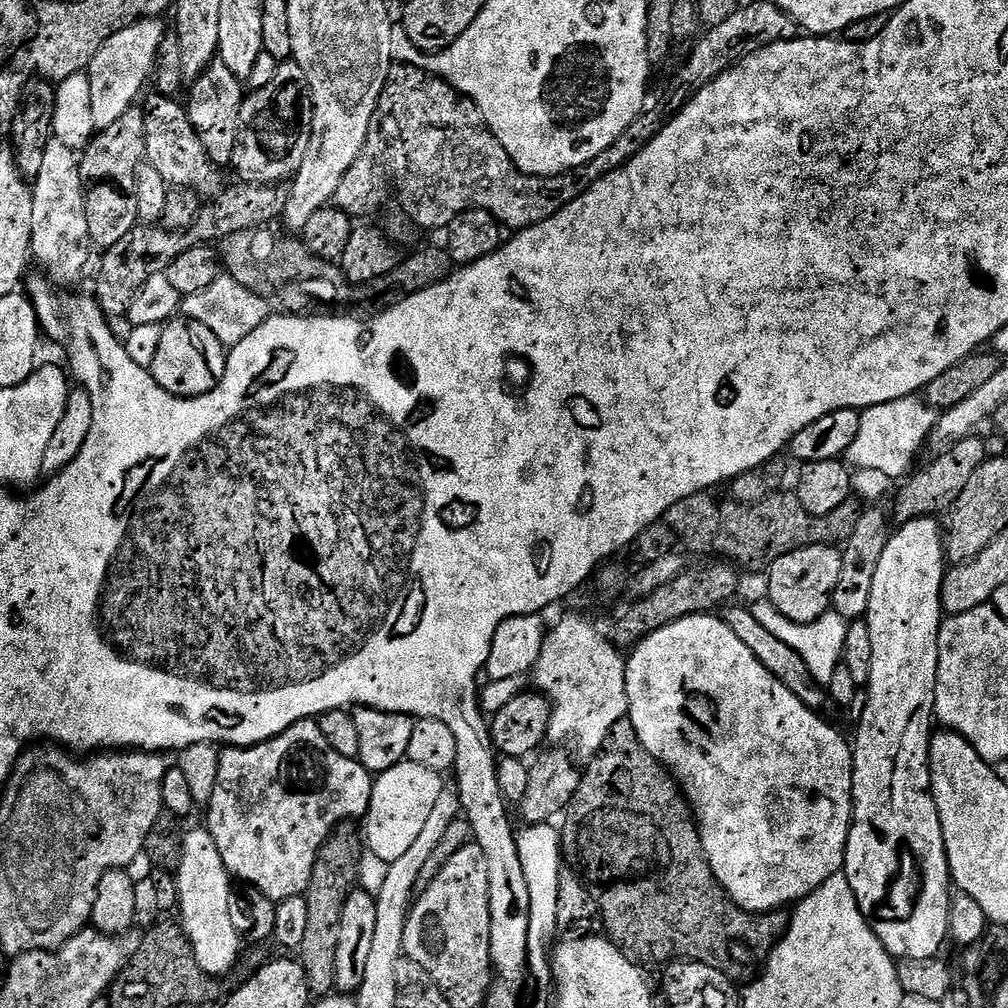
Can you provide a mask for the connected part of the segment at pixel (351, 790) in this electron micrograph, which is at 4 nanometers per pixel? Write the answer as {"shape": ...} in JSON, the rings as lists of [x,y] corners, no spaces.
{"shape":[[[315,719],[299,720],[294,726],[290,726],[281,734],[273,736],[270,740],[263,740],[261,744],[251,746],[228,746],[220,753],[218,762],[218,782],[214,782],[214,794],[207,805],[208,821],[206,827],[208,833],[214,838],[214,846],[218,846],[218,854],[222,854],[222,862],[226,866],[229,876],[245,885],[262,890],[266,898],[274,901],[282,901],[286,898],[303,896],[308,891],[308,883],[314,870],[314,862],[322,850],[322,846],[327,842],[329,836],[345,822],[356,822],[356,819],[367,817],[368,807],[372,801],[372,786],[374,783],[373,773],[367,772],[360,764],[359,759],[351,760],[342,758],[326,738],[322,738],[322,730]]]}

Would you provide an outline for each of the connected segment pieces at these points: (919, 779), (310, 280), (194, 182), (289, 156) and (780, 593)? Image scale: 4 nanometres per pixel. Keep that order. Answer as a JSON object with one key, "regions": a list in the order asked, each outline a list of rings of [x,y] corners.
{"regions":[[[[932,518],[911,520],[889,535],[886,550],[882,550],[882,559],[878,561],[878,570],[874,574],[874,590],[870,590],[870,606],[868,607],[868,629],[870,630],[870,646],[872,647],[872,669],[868,675],[866,689],[869,702],[865,712],[858,721],[860,729],[856,732],[856,744],[852,748],[852,829],[846,842],[846,854],[842,874],[850,882],[850,890],[854,890],[861,914],[871,923],[872,932],[882,942],[888,955],[901,960],[930,960],[941,955],[940,947],[944,939],[949,939],[948,910],[952,906],[953,893],[950,889],[950,873],[948,855],[944,849],[944,835],[938,818],[936,803],[932,797],[932,779],[928,769],[928,743],[934,731],[934,713],[936,710],[936,675],[938,674],[938,634],[942,623],[942,593],[944,590],[944,573],[946,571],[946,536]]],[[[276,226],[263,228],[251,228],[250,230],[238,230],[238,234],[230,234],[224,240],[219,241],[218,251],[222,261],[222,268],[227,275],[234,278],[234,282],[242,282],[246,290],[258,294],[269,305],[278,307],[288,314],[312,314],[324,309],[332,314],[344,314],[349,311],[348,291],[350,285],[344,273],[335,263],[318,258],[304,245],[303,239],[296,240],[287,231],[279,232]]],[[[152,94],[146,100],[143,109],[146,126],[144,155],[147,163],[152,164],[170,186],[193,190],[201,188],[205,193],[208,191],[208,194],[219,193],[226,181],[220,177],[221,169],[210,158],[210,154],[206,154],[206,146],[202,146],[202,138],[198,138],[196,127],[190,122],[187,107],[183,103],[178,104],[178,100],[173,97],[159,94]]],[[[280,62],[274,78],[245,99],[231,167],[236,168],[240,175],[237,177],[243,183],[283,185],[302,166],[311,137],[312,92],[308,89],[306,74],[294,62]]],[[[831,544],[806,545],[778,558],[767,569],[767,599],[795,624],[813,624],[831,609],[834,586],[838,586],[838,574],[842,574],[842,551],[839,547]]]]}

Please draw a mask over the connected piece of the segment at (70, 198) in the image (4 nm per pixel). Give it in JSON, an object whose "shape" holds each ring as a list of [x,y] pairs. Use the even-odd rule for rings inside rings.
{"shape":[[[55,138],[49,139],[42,154],[42,166],[31,185],[34,198],[34,234],[32,254],[35,263],[41,264],[53,285],[76,284],[84,276],[88,264],[88,227],[84,205],[84,182],[80,178],[77,149],[65,146]]]}

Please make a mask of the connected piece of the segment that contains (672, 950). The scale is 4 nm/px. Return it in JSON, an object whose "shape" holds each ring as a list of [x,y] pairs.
{"shape":[[[627,718],[619,720],[608,731],[608,736],[604,739],[604,747],[591,757],[589,764],[592,765],[588,769],[586,767],[583,769],[578,790],[566,809],[568,821],[562,824],[562,844],[569,853],[576,852],[576,860],[580,863],[579,875],[582,877],[594,904],[596,900],[597,906],[600,907],[600,916],[604,919],[605,930],[603,929],[603,931],[606,933],[607,939],[611,940],[632,963],[641,966],[664,964],[667,960],[693,960],[696,964],[705,964],[708,967],[705,969],[715,970],[735,982],[742,982],[742,980],[744,980],[743,982],[751,982],[757,979],[764,965],[768,962],[769,953],[785,935],[790,923],[789,917],[780,910],[767,914],[750,913],[744,908],[739,908],[726,894],[726,890],[717,885],[712,867],[708,865],[704,848],[700,844],[700,833],[694,830],[694,820],[690,815],[688,801],[682,798],[680,786],[673,780],[671,772],[664,765],[658,763],[640,745],[640,739],[631,720]]]}

